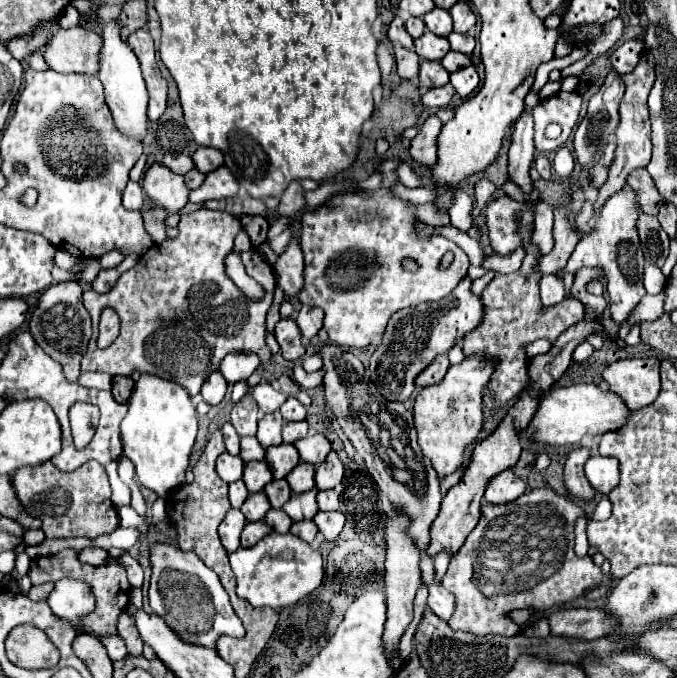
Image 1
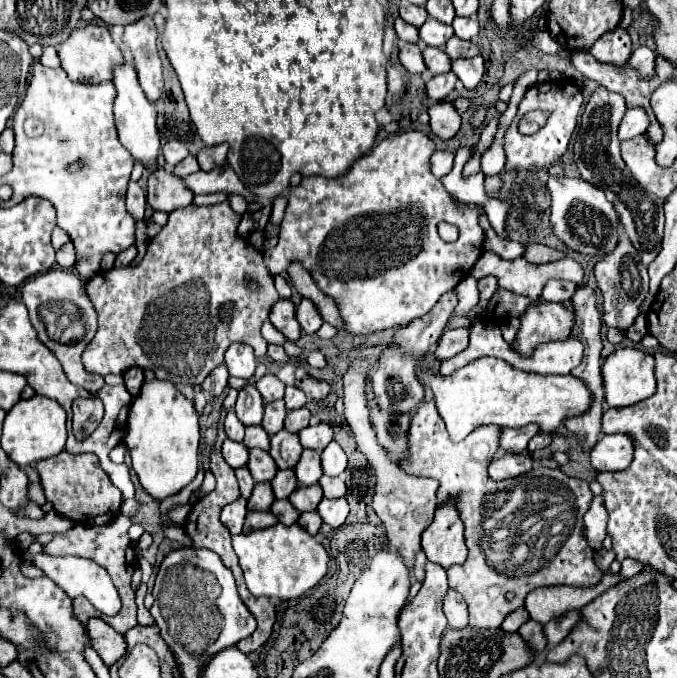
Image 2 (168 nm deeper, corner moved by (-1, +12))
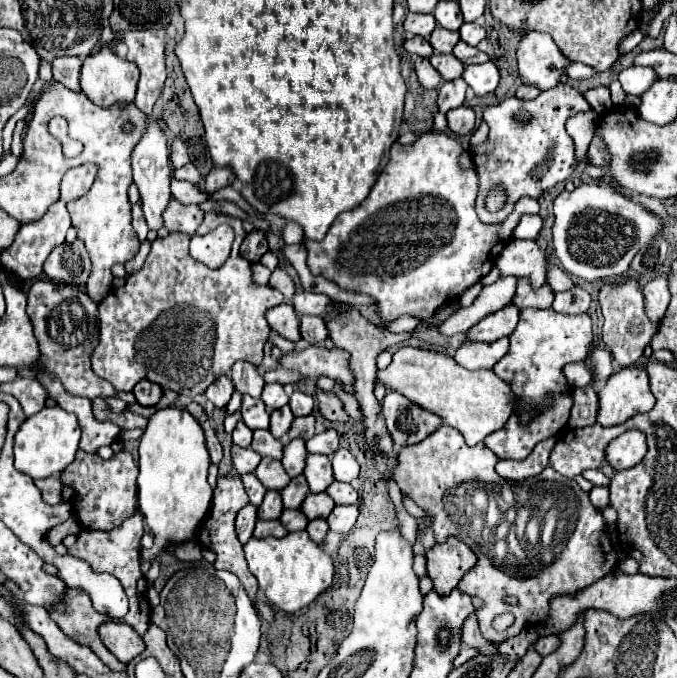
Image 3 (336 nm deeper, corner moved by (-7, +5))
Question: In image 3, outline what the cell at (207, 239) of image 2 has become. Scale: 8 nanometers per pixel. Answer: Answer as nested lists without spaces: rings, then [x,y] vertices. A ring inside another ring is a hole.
[[[206,213],[196,235],[206,235],[220,223],[228,223],[236,233],[232,253],[220,269],[208,269],[190,257],[190,237],[186,233],[170,233],[164,239],[158,237],[152,243],[152,251],[144,267],[132,273],[122,287],[112,289],[100,303],[100,343],[92,355],[92,367],[96,375],[110,381],[116,391],[132,391],[138,381],[148,379],[164,389],[172,389],[186,397],[196,397],[204,393],[214,379],[226,375],[236,361],[250,361],[254,365],[262,363],[262,349],[270,333],[264,313],[266,309],[284,303],[284,297],[280,291],[260,287],[252,281],[250,261],[240,255],[240,245],[246,237],[240,219],[220,213]]]

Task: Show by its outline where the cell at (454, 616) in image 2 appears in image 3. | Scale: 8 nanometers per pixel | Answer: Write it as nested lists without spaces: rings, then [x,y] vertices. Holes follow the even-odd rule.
[[[470,615],[464,625],[462,625],[462,643],[466,643],[468,647],[474,647],[478,653],[484,655],[496,655],[498,653],[498,645],[492,641],[486,641],[478,629],[478,621],[476,615]]]

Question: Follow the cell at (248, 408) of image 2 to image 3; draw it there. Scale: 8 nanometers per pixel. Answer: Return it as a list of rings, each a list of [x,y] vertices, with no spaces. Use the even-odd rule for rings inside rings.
[[[244,395],[242,397],[242,407],[240,407],[240,413],[242,413],[242,421],[250,427],[250,429],[268,429],[268,413],[266,413],[266,407],[260,399],[254,399],[250,395]]]

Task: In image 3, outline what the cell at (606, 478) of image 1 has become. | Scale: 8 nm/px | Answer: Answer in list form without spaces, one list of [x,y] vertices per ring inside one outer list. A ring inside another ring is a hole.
[[[632,429],[622,433],[608,445],[606,459],[616,471],[622,471],[634,467],[646,455],[646,451],[646,435],[642,435],[642,431]]]

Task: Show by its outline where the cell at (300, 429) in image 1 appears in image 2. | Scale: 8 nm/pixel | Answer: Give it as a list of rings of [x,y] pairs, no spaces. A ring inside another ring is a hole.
[[[298,408],[298,410],[290,410],[286,414],[286,420],[284,420],[284,428],[288,432],[300,432],[302,428],[308,426],[308,420],[310,420],[310,412],[308,408]]]

